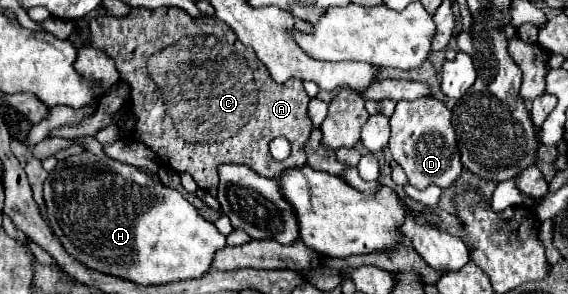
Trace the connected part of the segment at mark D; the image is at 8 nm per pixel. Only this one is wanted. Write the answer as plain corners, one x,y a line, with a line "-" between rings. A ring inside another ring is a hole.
424,97
416,101
398,101
394,115
390,117
392,133
390,133
390,153
398,165
402,165
408,181
416,189
426,189
428,185
436,185
440,189
448,189
456,185
462,175
462,161
456,145
456,131
452,125
452,113
434,97

